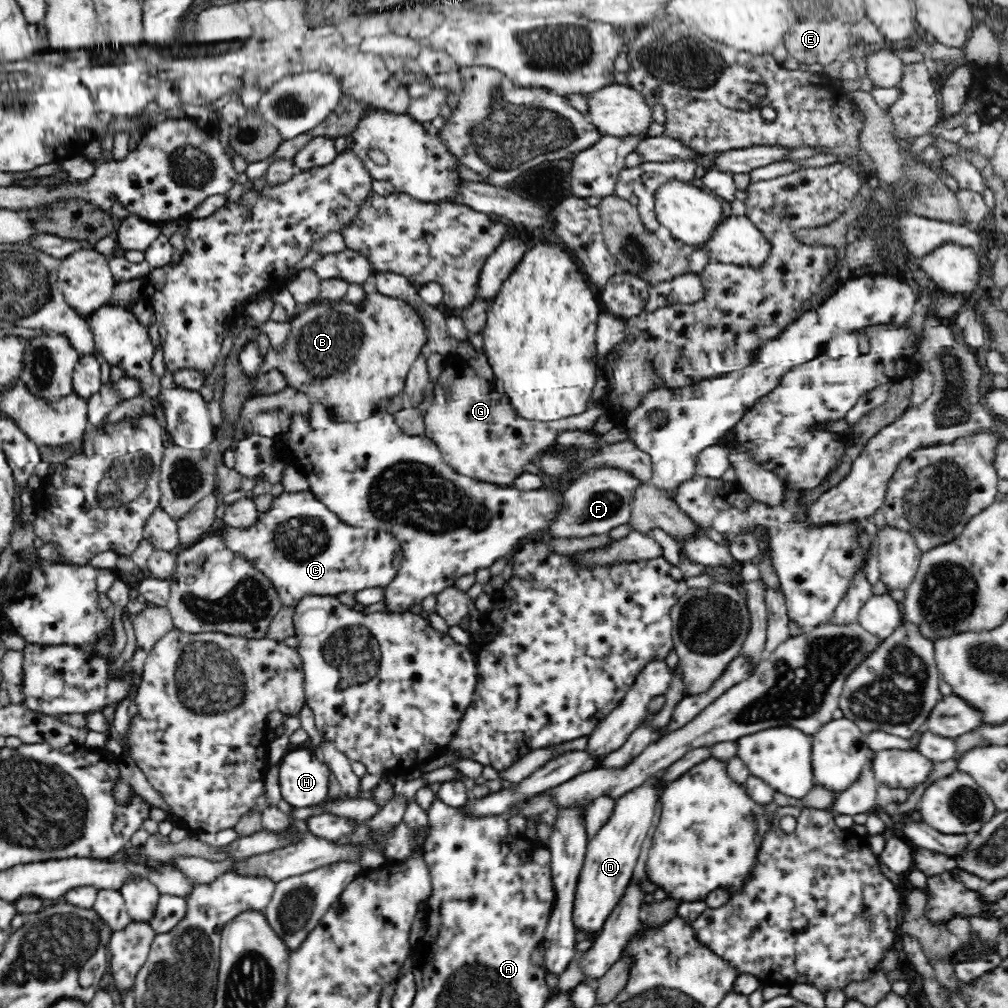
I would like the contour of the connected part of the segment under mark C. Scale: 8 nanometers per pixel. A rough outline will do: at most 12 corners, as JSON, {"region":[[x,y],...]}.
{"region":[[309,490],[282,492],[250,528],[221,522],[296,606],[383,587],[396,535],[342,522]]}

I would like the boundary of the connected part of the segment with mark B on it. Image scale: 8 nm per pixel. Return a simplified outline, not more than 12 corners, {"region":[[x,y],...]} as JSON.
{"region":[[378,292],[290,320],[263,362],[346,422],[386,410],[428,340]]}

